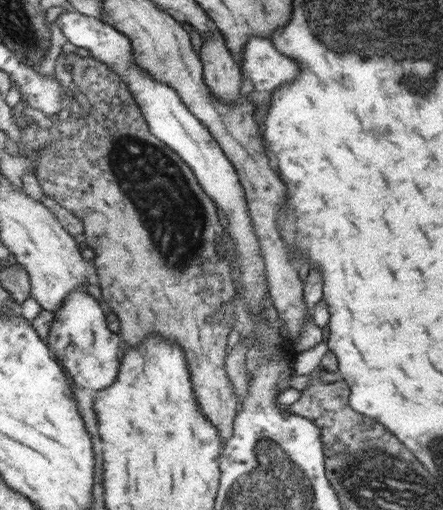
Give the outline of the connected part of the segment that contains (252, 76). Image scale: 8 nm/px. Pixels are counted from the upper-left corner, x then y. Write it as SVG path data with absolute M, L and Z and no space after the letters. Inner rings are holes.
M250 38L241 54L243 54L240 64L241 73L246 85L250 84L252 89L267 90L271 93L282 83L294 80L299 75L299 68L296 62L276 50L276 47L272 45L269 39Z

